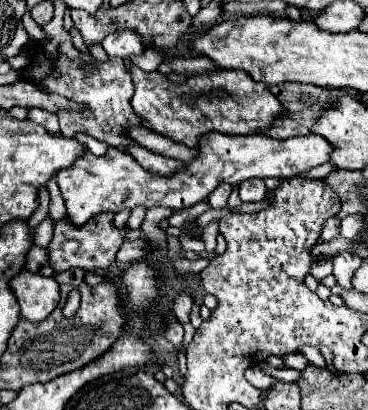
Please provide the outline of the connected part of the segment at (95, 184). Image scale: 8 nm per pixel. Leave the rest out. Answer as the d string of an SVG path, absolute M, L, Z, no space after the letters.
M213 132L201 136L197 156L173 176L151 174L145 168L141 168L131 154L117 148L109 148L107 154L101 158L93 156L87 150L85 156L81 156L71 168L61 170L57 174L57 184L65 198L67 216L75 226L83 226L89 218L93 218L99 212L119 212L123 208L135 208L139 204L145 208L167 206L171 210L183 210L207 200L207 196L223 182L237 186L247 178L299 176L327 162L331 150L331 144L317 134L275 140L261 134L229 136Z

